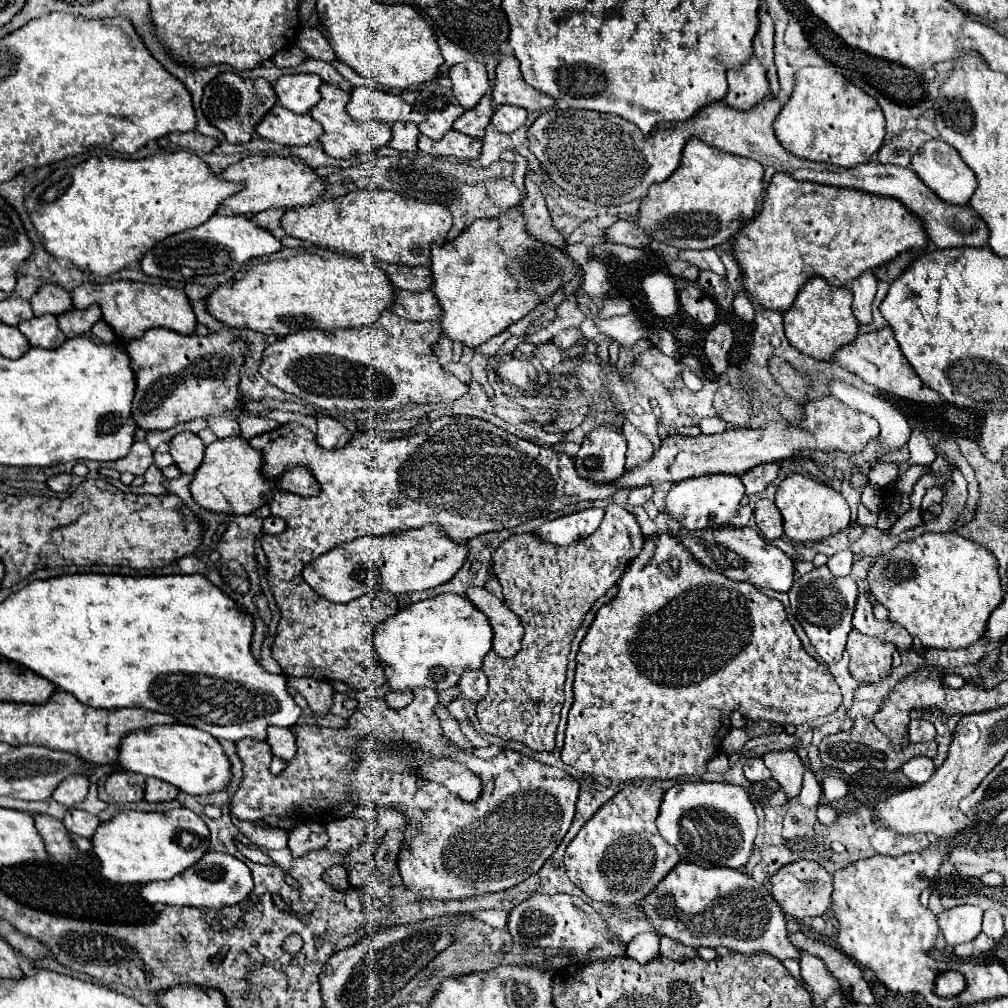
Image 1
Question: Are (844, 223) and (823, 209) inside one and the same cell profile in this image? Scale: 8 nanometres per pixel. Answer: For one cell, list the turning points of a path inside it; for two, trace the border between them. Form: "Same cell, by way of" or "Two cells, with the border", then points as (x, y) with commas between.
Same cell, by way of (829, 226), (815, 216)

